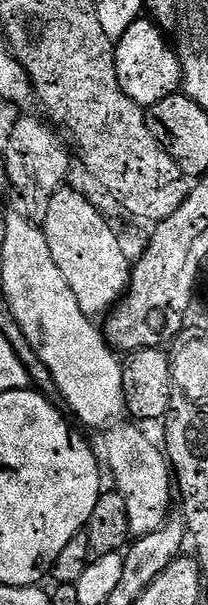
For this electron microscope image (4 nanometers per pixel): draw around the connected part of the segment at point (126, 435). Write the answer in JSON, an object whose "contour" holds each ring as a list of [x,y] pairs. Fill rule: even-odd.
{"contour":[[[127,421],[112,426],[106,432],[107,463],[105,459],[106,470],[108,467],[115,478],[114,490],[125,501],[125,509],[129,509],[129,525],[131,534],[135,537],[161,529],[172,514],[171,495],[173,499],[173,471],[169,460],[160,444],[158,447],[139,427],[142,426],[132,425]]]}

